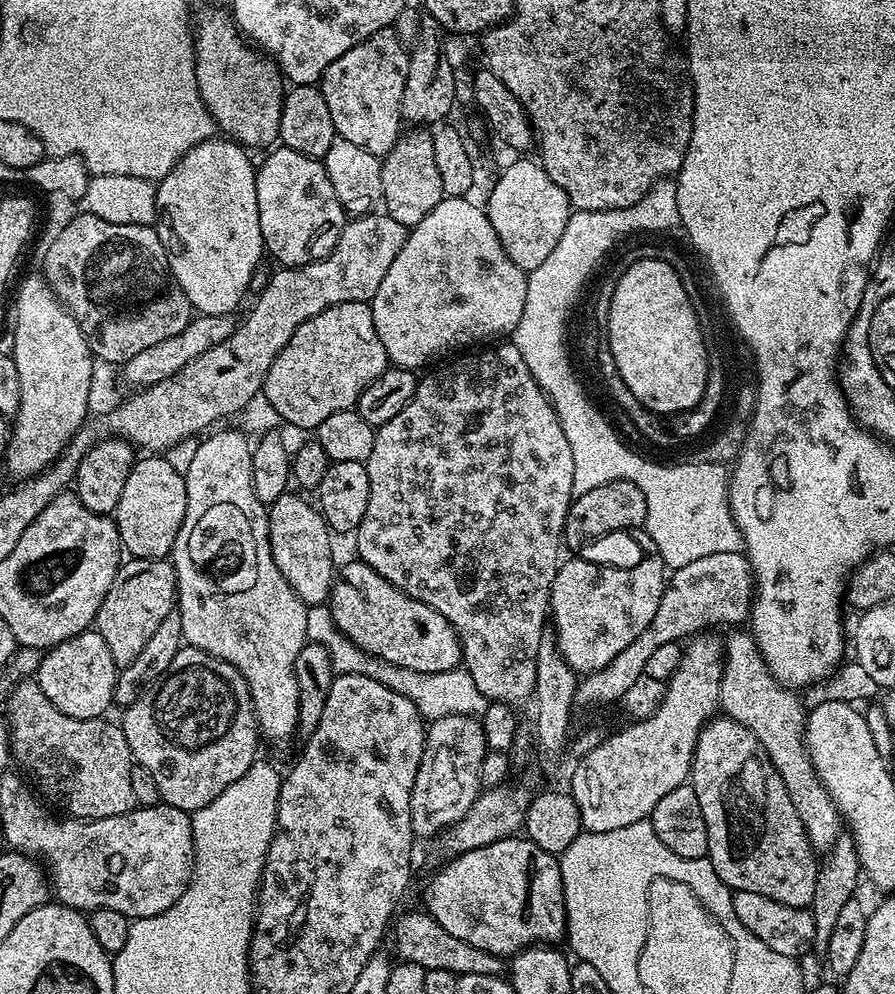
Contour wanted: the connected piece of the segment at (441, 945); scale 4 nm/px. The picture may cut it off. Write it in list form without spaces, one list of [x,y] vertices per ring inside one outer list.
[[[427,911],[408,912],[404,917],[401,915],[395,921],[394,932],[396,928],[396,952],[401,961],[405,964],[417,964],[426,970],[433,968],[434,970],[450,970],[455,976],[468,976],[472,972],[474,974],[486,974],[487,976],[500,976],[505,971],[506,964],[501,957],[490,954],[486,950],[478,950],[478,946],[470,946],[470,942],[462,942],[462,938],[454,938],[454,934],[449,934],[445,927],[438,926],[438,922],[433,916],[429,916]]]

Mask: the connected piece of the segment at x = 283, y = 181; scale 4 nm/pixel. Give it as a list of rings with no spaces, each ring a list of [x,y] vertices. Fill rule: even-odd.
[[[283,146],[273,147],[268,154],[261,164],[259,161],[256,168],[258,222],[267,255],[280,266],[312,264],[315,260],[330,255],[332,248],[340,240],[340,232],[346,223],[346,213],[338,202],[338,194],[334,194],[334,186],[330,186],[330,178],[323,163],[315,156],[298,154],[298,150],[290,150]]]

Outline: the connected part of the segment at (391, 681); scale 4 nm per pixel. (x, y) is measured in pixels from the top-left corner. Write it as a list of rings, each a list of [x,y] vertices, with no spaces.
[[[327,603],[314,604],[308,608],[306,618],[308,640],[314,644],[321,644],[330,654],[333,673],[345,676],[353,672],[366,678],[374,678],[374,682],[382,682],[390,690],[410,698],[416,703],[421,717],[431,722],[438,718],[446,718],[450,714],[477,717],[482,710],[482,697],[478,686],[474,686],[474,678],[463,667],[455,668],[449,672],[426,674],[418,670],[410,670],[406,666],[394,666],[394,662],[386,662],[382,658],[363,652],[350,637],[344,635],[332,621],[332,610]]]

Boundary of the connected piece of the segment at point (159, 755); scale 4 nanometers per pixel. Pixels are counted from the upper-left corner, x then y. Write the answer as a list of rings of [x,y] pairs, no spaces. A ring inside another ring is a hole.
[[[191,646],[182,647],[159,683],[151,690],[145,691],[132,704],[127,705],[123,712],[122,727],[126,734],[126,742],[132,751],[133,761],[142,765],[146,770],[150,770],[150,774],[154,777],[154,782],[158,785],[158,794],[161,801],[183,812],[191,814],[198,811],[202,806],[214,802],[214,798],[218,798],[218,794],[222,794],[222,790],[226,790],[226,786],[238,782],[238,778],[242,778],[242,774],[246,774],[246,770],[250,770],[252,763],[258,759],[258,752],[256,752],[256,740],[258,741],[256,708],[252,704],[252,695],[248,689],[248,683],[244,681],[238,669],[230,666],[224,660],[218,659],[217,656],[210,655],[209,652],[203,652]]]

